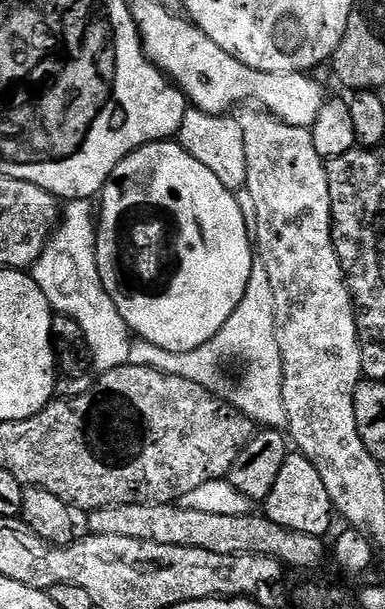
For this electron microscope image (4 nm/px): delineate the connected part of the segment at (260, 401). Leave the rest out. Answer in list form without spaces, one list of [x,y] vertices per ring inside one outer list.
[[[255,254],[252,273],[248,277],[248,289],[244,289],[244,297],[240,305],[224,321],[221,329],[204,345],[194,351],[169,351],[160,349],[160,345],[152,345],[152,341],[135,338],[128,349],[128,364],[131,367],[156,369],[156,373],[168,373],[172,377],[184,377],[204,389],[217,392],[218,367],[222,371],[234,370],[235,379],[223,385],[221,394],[227,403],[262,429],[282,429],[286,427],[286,410],[284,409],[284,369],[280,357],[280,341],[276,341],[276,297],[272,293],[272,284],[268,277],[268,269],[264,265],[264,257]]]

